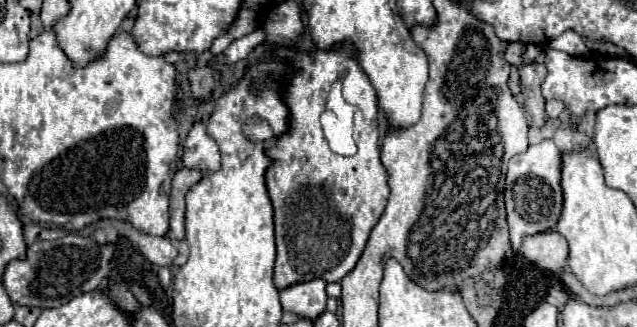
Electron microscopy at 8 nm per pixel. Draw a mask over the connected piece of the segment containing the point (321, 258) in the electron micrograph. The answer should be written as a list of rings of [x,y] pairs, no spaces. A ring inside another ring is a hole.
[[[335,47],[331,51],[315,51],[293,57],[295,75],[289,79],[287,91],[285,91],[285,103],[291,109],[291,125],[289,133],[285,133],[275,147],[269,151],[269,157],[273,159],[273,165],[267,169],[267,189],[269,197],[273,201],[275,209],[275,237],[277,237],[277,261],[275,261],[275,275],[273,283],[281,291],[285,287],[291,287],[293,283],[303,283],[311,279],[325,279],[327,283],[341,281],[359,261],[365,243],[369,239],[371,229],[377,225],[379,217],[383,215],[383,209],[387,205],[389,197],[389,185],[387,185],[387,173],[379,159],[379,145],[381,145],[381,127],[379,127],[379,107],[377,107],[377,95],[373,85],[369,83],[367,75],[359,67],[359,63],[353,59],[353,49],[347,47]],[[335,81],[341,81],[343,85],[343,97],[357,105],[357,111],[353,115],[353,141],[357,147],[357,153],[351,157],[341,157],[333,149],[329,149],[327,139],[323,131],[319,131],[319,115],[325,109],[327,93]]]

